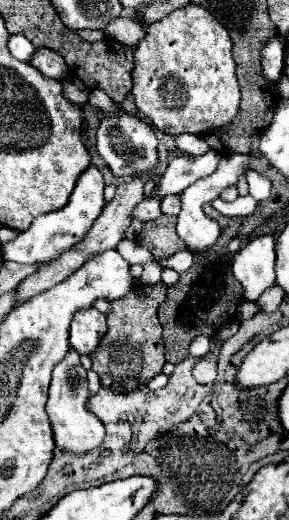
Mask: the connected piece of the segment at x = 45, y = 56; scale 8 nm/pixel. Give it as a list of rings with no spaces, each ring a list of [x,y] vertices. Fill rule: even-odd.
[[[36,49],[30,59],[30,65],[38,71],[44,71],[44,75],[52,79],[64,79],[68,73],[64,59],[52,49]]]

